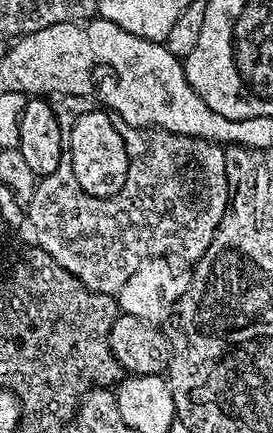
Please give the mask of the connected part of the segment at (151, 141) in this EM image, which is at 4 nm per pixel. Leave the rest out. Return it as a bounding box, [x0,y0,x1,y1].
[27,130,231,295]

